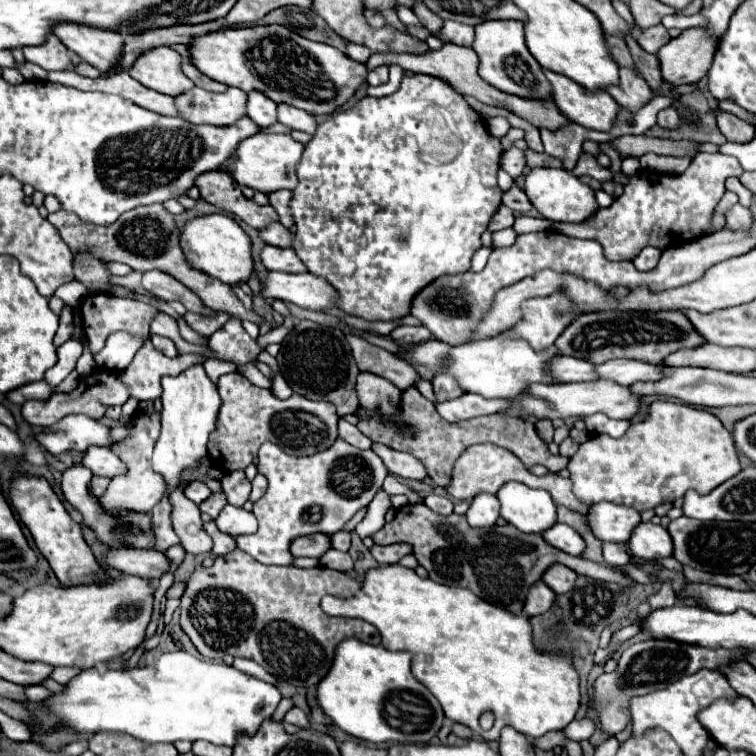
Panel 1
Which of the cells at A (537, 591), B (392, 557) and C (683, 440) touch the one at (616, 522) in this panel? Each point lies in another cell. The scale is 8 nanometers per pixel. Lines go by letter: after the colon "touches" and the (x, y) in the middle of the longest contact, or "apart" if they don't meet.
A: apart
B: apart
C: touches (618, 504)

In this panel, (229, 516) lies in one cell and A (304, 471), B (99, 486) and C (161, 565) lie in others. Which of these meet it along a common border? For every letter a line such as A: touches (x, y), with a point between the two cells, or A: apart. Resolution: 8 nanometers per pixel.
A: touches (255, 530)
B: apart
C: apart

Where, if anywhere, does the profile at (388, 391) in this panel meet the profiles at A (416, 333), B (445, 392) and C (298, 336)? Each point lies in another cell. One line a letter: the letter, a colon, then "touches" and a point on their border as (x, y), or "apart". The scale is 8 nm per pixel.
A: apart
B: apart
C: touches (355, 389)

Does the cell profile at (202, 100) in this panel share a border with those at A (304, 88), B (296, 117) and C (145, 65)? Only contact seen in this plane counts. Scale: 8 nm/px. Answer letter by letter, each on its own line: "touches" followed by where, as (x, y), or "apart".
A: touches (239, 88)
B: apart
C: touches (184, 91)

